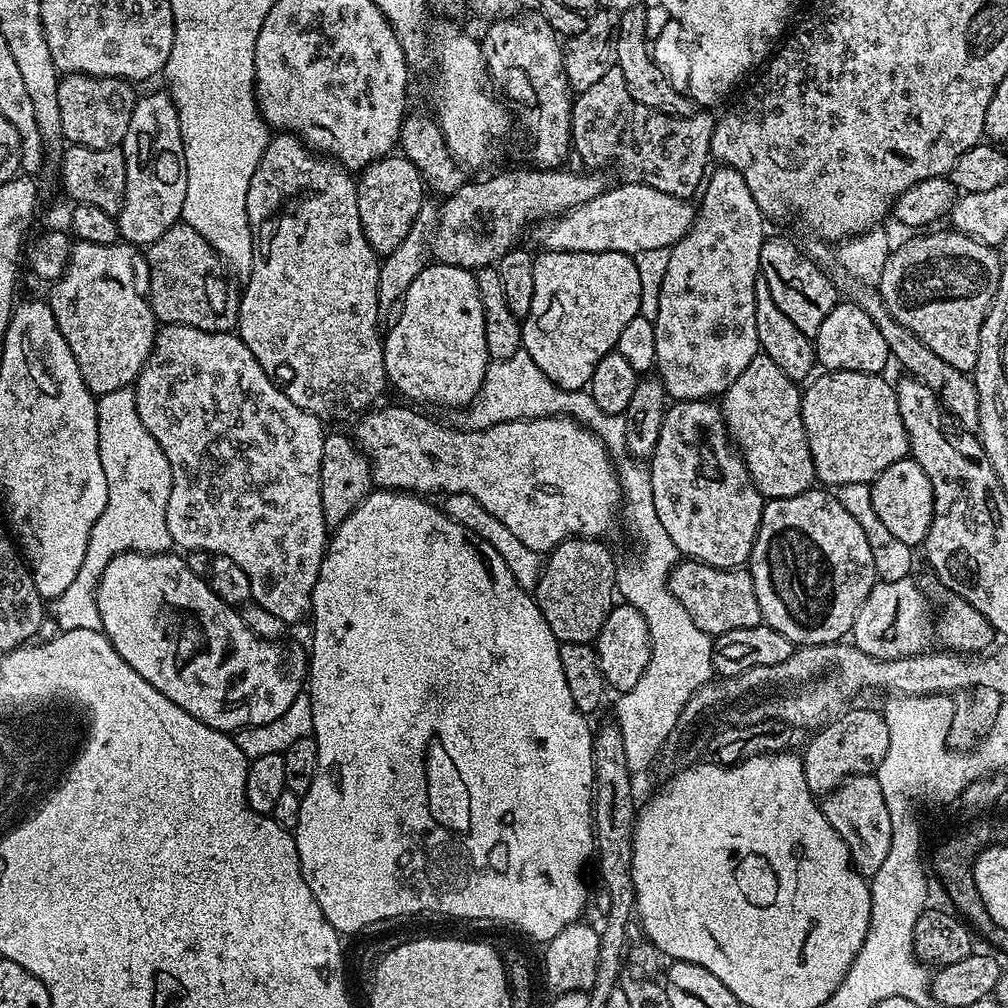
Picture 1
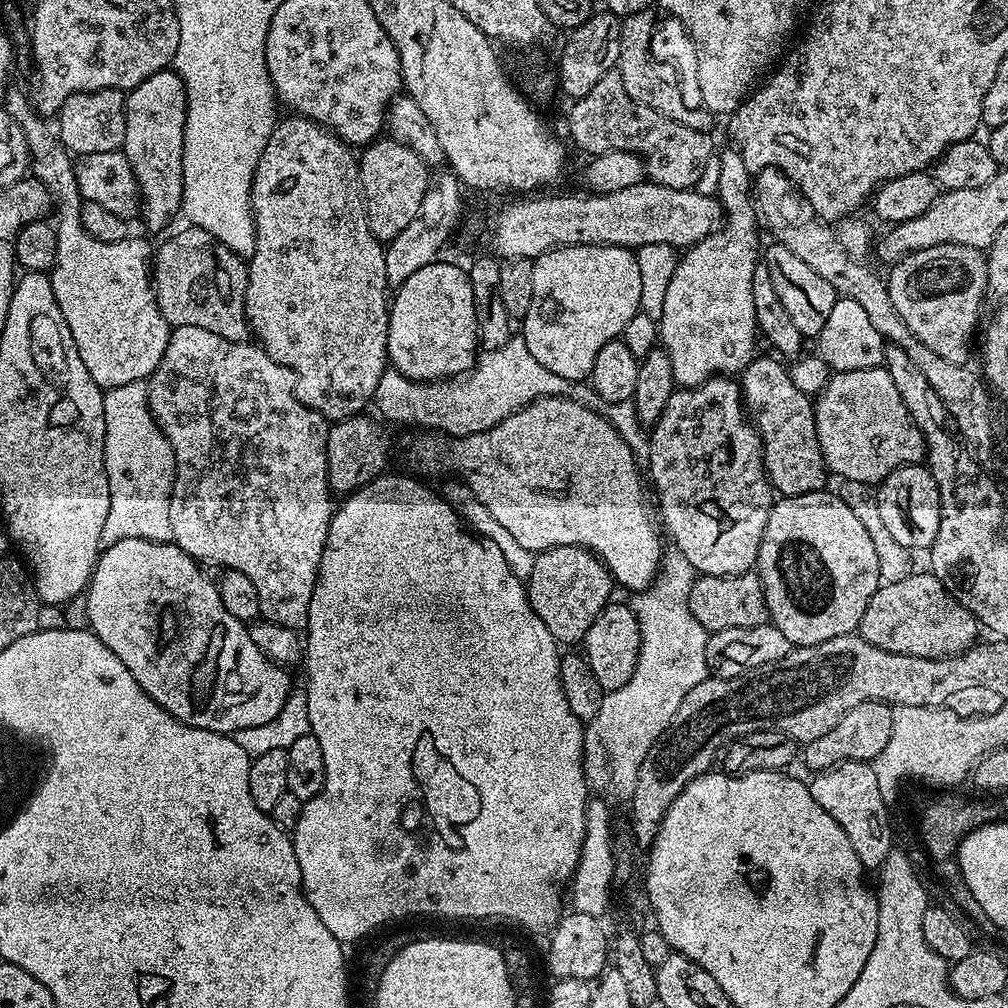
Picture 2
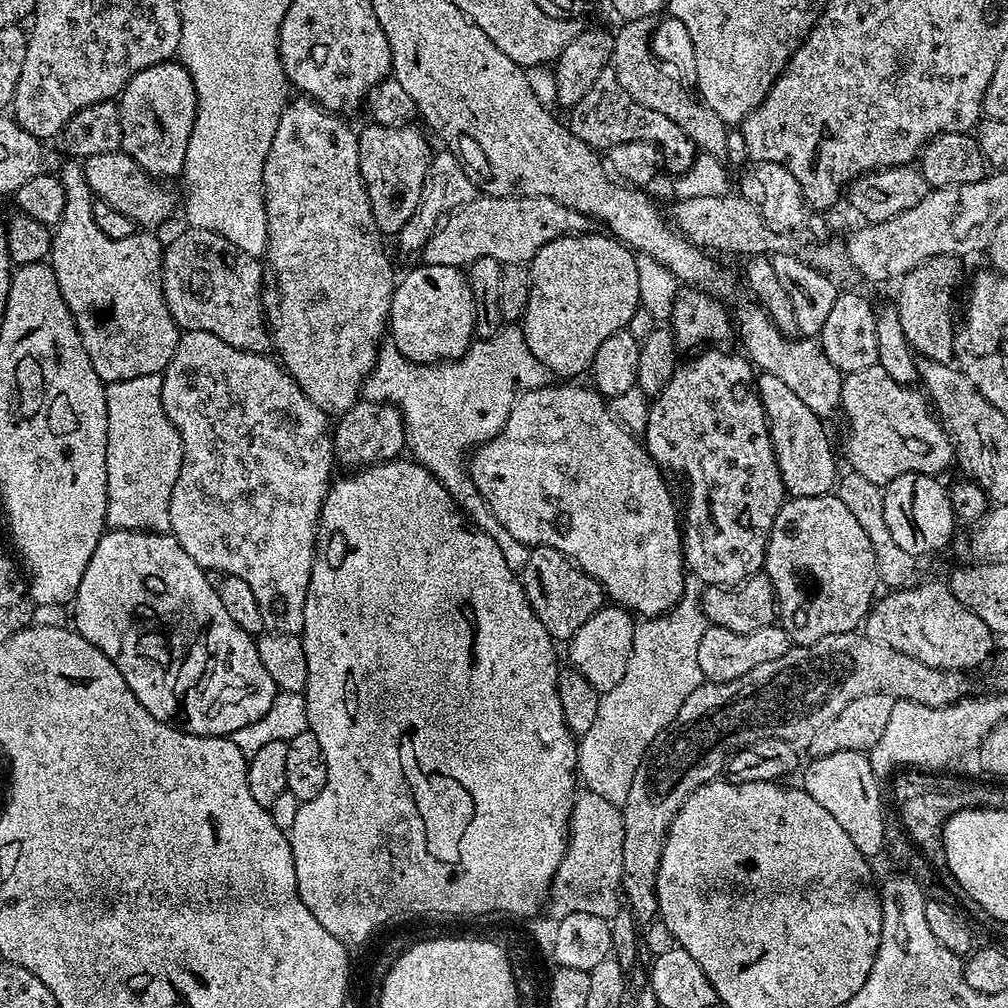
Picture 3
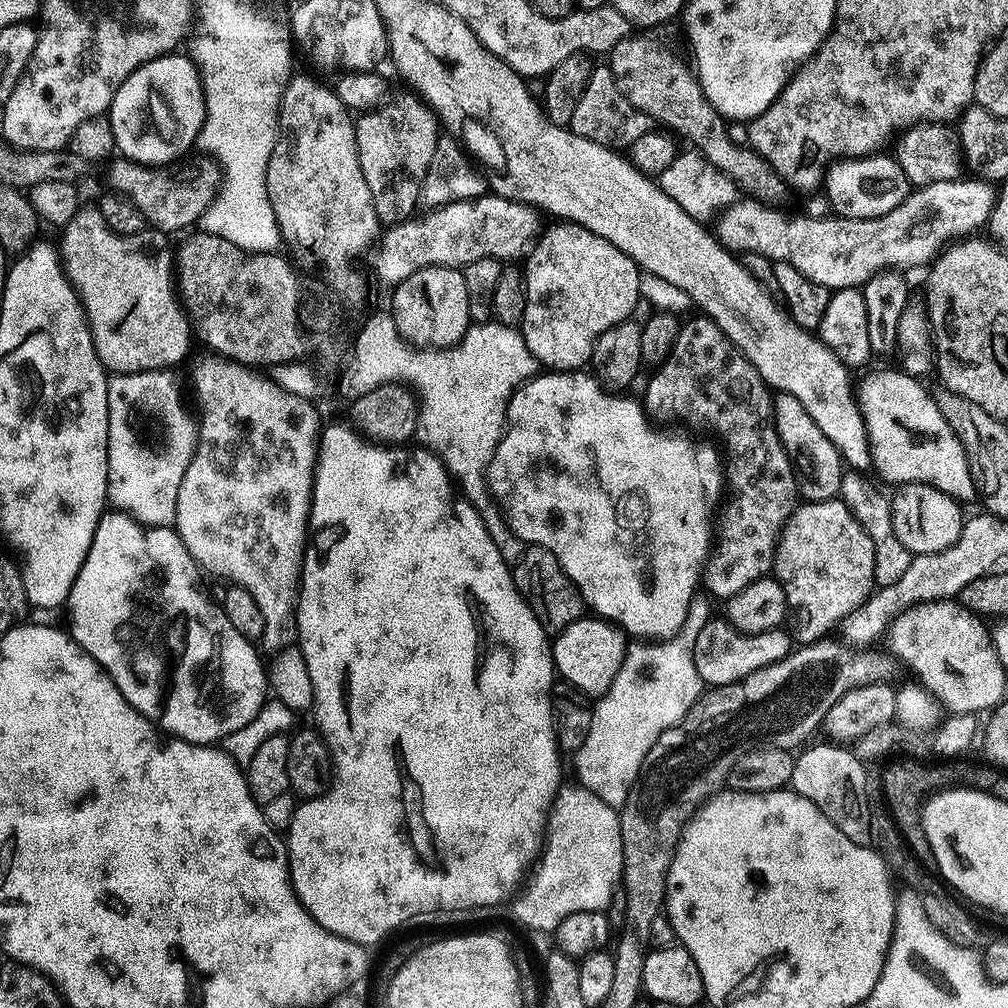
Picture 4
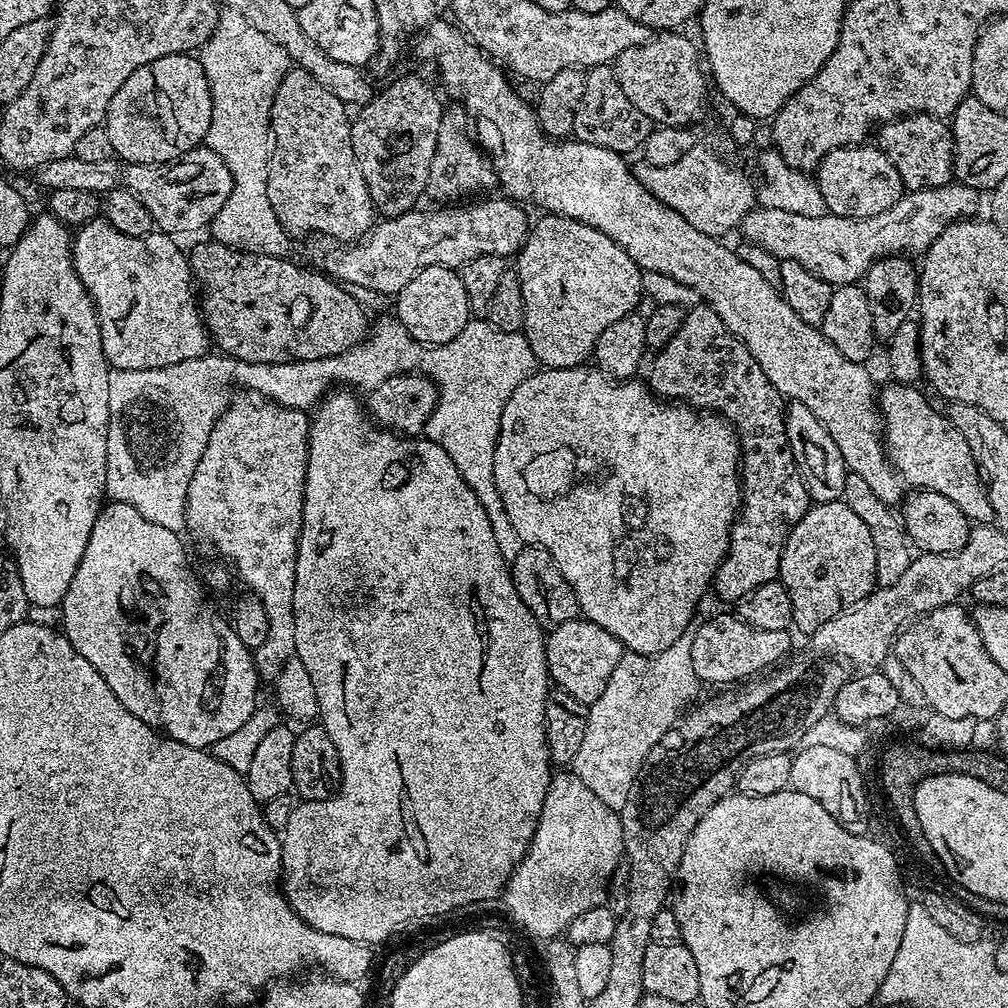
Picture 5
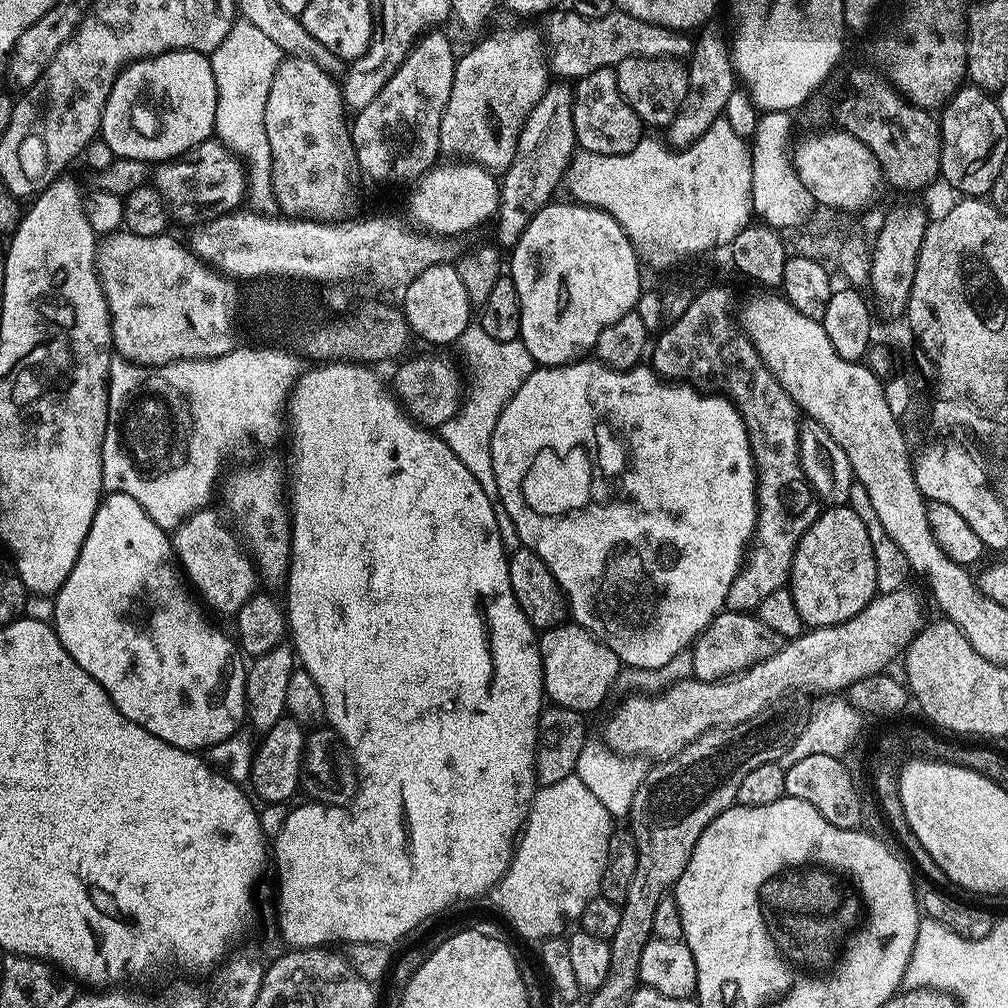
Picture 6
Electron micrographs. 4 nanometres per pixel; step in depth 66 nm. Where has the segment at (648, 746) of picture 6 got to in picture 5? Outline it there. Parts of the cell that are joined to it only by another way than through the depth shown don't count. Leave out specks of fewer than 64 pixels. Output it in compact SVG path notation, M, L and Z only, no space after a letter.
M977 524L969 531L966 546L956 552L920 552L913 555L910 567L902 573L898 582L894 582L894 586L877 587L865 600L841 612L814 633L817 646L824 651L821 653L831 654L849 665L861 664L864 670L880 666L890 656L896 643L898 632L892 629L892 624L903 625L930 610L957 603L961 599L959 596L963 592L965 595L974 582L1005 571L1004 540L1006 533L998 526Z

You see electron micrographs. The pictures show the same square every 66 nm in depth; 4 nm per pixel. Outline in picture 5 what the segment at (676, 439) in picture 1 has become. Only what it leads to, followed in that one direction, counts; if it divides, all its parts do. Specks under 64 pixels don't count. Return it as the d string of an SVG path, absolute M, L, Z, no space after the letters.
M703 302L697 303L695 306L689 307L687 311L685 311L682 326L678 326L678 334L674 334L670 342L666 343L663 349L657 351L655 355L651 357L651 360L652 373L649 374L648 380L646 379L646 384L657 397L663 398L668 402L679 402L681 405L687 406L693 410L703 410L705 413L715 414L719 416L721 420L728 421L729 425L738 433L738 443L740 446L740 511L736 523L732 526L732 535L730 537L728 552L724 556L724 560L721 562L720 567L716 570L714 577L714 592L716 588L717 594L720 595L722 599L739 602L752 593L758 586L762 586L766 582L770 582L779 577L780 559L782 558L784 543L788 537L788 531L808 513L810 507L808 491L802 482L800 473L796 470L794 454L790 450L788 439L786 438L786 426L784 425L784 409L786 407L785 397L781 396L780 391L772 385L770 378L766 378L762 366L758 366L758 362L750 354L750 350L746 345L724 325L722 318L718 318L716 311Z

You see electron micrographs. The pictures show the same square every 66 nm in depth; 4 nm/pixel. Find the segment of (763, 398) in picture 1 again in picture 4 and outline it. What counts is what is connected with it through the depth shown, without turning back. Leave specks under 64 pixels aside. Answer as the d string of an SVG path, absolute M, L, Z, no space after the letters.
M779 393L775 397L776 429L780 435L782 446L792 463L792 471L796 474L796 487L805 501L835 500L840 494L840 483L846 471L846 465L839 450L818 430L818 422L806 414L806 406L794 398L794 394Z

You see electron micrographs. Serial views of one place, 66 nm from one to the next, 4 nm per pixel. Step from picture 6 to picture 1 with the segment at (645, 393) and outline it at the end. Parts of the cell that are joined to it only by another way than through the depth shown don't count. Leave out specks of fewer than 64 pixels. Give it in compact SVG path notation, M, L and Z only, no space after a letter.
M412 406L404 407L408 408L377 407L365 411L355 421L354 439L372 464L372 479L381 489L413 494L465 492L504 527L507 535L518 538L522 546L537 554L551 552L564 540L604 538L616 520L618 524L622 493L616 465L602 441L578 421L568 416L543 416L465 430L435 424L430 417L420 413L423 411Z

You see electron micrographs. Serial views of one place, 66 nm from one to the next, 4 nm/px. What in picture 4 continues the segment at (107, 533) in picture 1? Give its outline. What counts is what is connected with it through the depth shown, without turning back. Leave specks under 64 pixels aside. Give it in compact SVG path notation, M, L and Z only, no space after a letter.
M168 370L159 372L126 372L116 374L108 381L108 504L117 512L125 512L127 516L137 520L149 528L171 528L176 522L176 507L178 506L178 486L182 486L182 478L186 474L186 466L190 466L192 455L196 449L196 434L198 431L197 423L182 408L176 412L176 421L173 422L172 428L180 432L176 444L180 448L168 448L168 400L176 400L180 394L176 390L176 380L172 377L173 373Z

